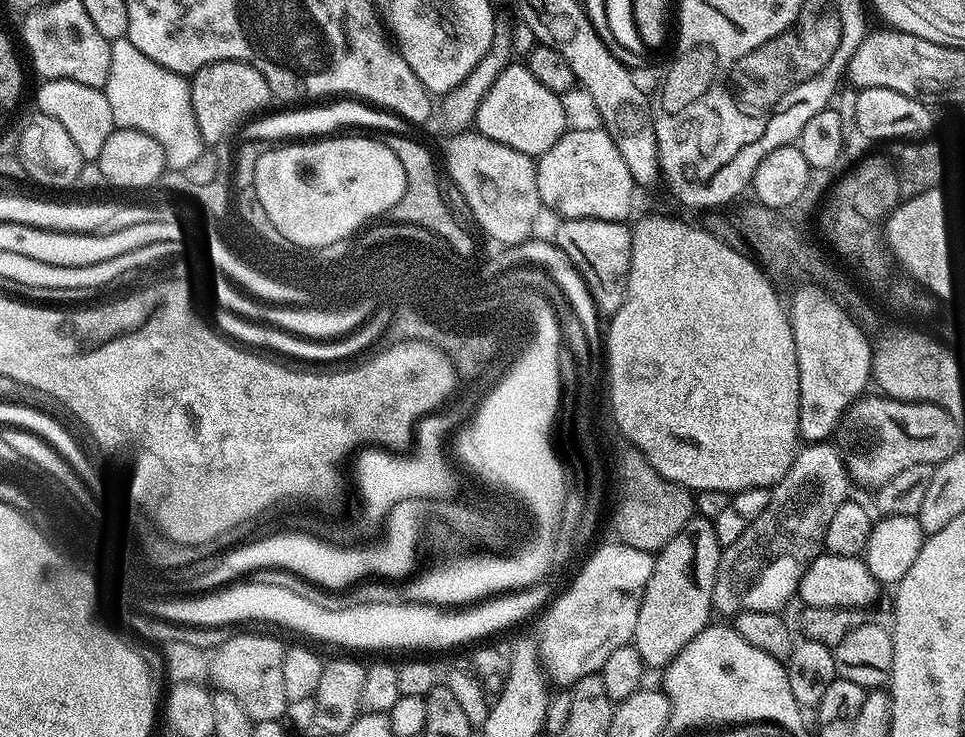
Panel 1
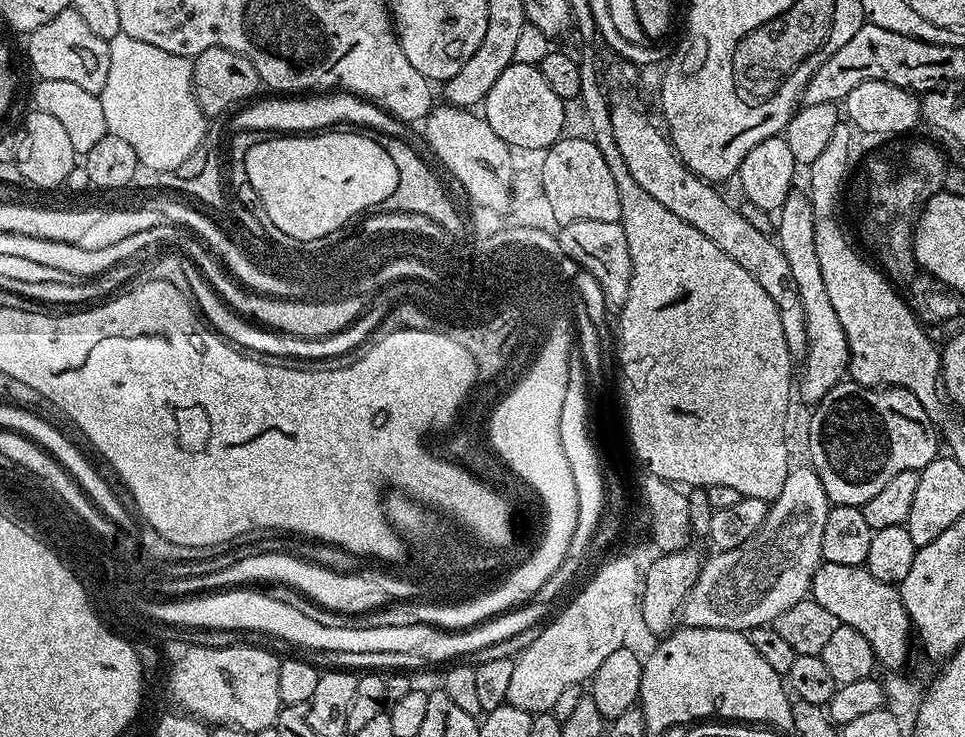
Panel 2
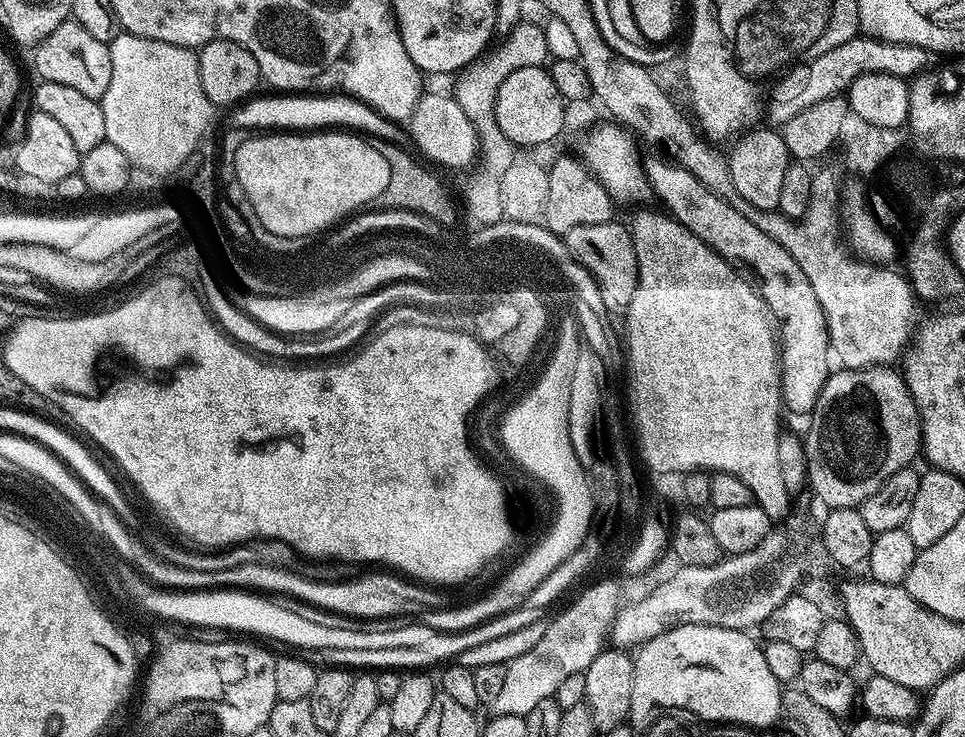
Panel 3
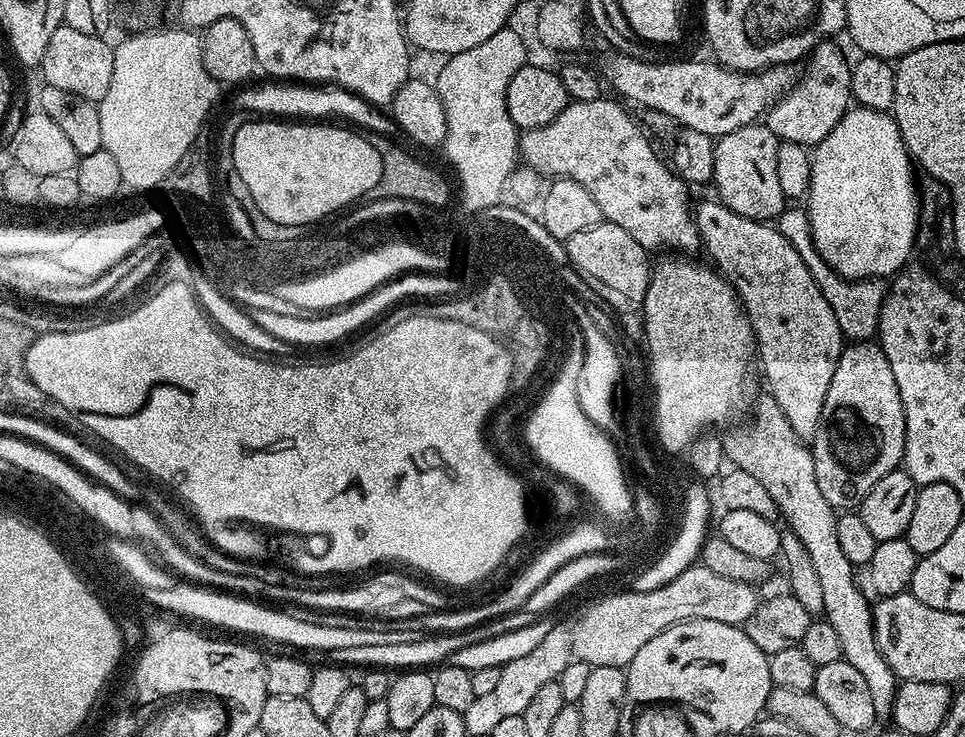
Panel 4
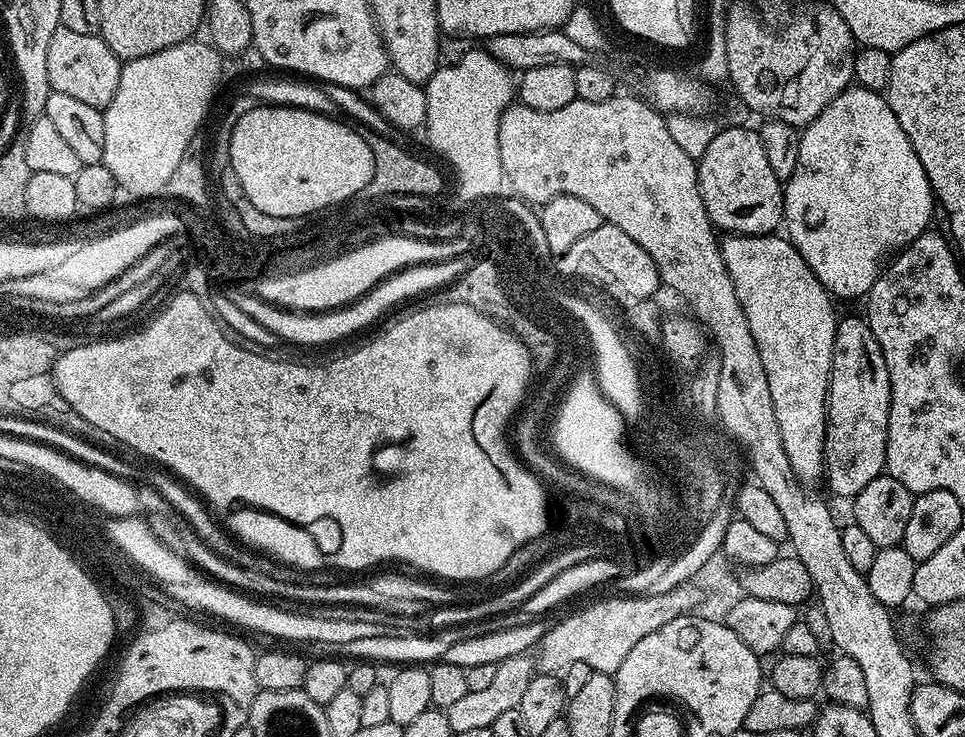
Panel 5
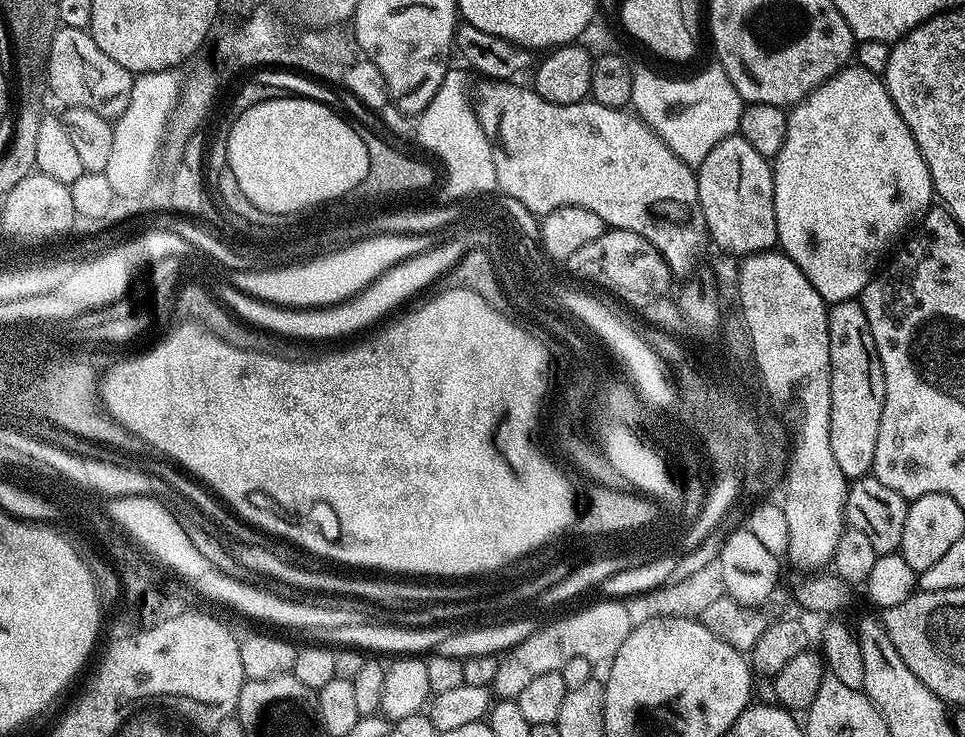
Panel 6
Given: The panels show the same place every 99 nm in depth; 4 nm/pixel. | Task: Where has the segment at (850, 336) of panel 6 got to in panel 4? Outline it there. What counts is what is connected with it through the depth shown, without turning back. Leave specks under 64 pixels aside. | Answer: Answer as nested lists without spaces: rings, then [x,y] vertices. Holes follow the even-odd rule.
[[[876,342],[849,343],[841,351],[834,378],[830,378],[830,390],[826,390],[826,402],[822,406],[818,430],[810,437],[814,474],[818,478],[818,490],[822,490],[822,498],[826,498],[826,502],[830,502],[830,506],[837,510],[855,509],[862,498],[870,494],[878,478],[901,467],[905,442],[906,418],[902,410],[902,398],[898,394],[898,382],[894,382],[894,370],[890,370],[886,354]]]

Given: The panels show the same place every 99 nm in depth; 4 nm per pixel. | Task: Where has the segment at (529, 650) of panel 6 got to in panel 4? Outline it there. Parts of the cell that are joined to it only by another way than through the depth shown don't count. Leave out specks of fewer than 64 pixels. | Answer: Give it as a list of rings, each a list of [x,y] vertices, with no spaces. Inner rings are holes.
[[[691,566],[661,588],[649,592],[627,590],[621,596],[608,596],[600,600],[571,629],[572,654],[577,660],[592,665],[624,668],[662,630],[683,620],[717,620],[743,626],[761,602],[753,585],[722,578],[702,566]]]

